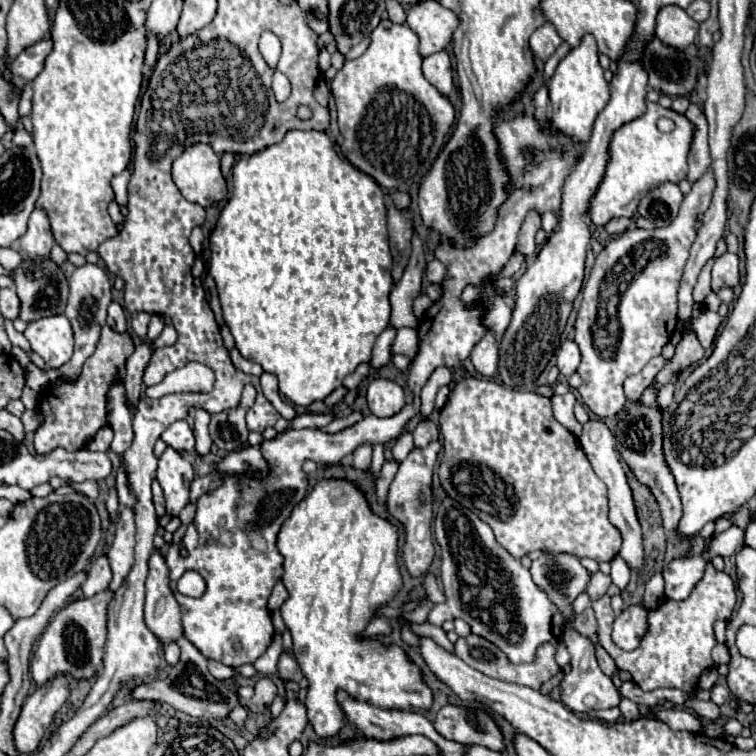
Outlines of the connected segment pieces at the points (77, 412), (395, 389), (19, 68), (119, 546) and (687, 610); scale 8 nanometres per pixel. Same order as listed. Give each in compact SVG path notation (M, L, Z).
M108 326L102 328L100 342L96 344L94 354L84 362L80 376L74 382L62 382L52 388L48 388L40 394L38 412L44 416L44 422L34 434L34 450L36 454L46 454L50 448L66 448L66 450L78 450L88 446L92 436L107 425L107 394L112 382L124 372L126 360L134 352L134 342L130 334L116 334Z
M372 380L368 386L368 406L374 416L390 418L398 414L406 404L404 388L390 380Z
M48 38L48 40L40 40L38 44L26 48L26 50L24 50L22 54L18 54L16 60L8 66L10 72L12 72L14 76L20 76L20 78L32 82L32 80L38 76L38 72L42 70L42 60L50 54L50 48L52 48L50 38Z
M124 508L116 522L116 536L108 550L108 560L112 566L112 582L110 590L118 590L126 580L132 564L134 564L134 512L132 508Z
M708 564L704 578L696 584L692 594L682 600L662 600L662 606L650 612L650 630L642 638L640 646L632 652L626 652L618 648L610 634L616 615L610 606L610 596L602 596L596 602L588 602L590 598L586 594L578 596L572 603L575 612L575 604L592 606L596 612L596 622L598 622L598 642L600 646L614 658L616 666L620 670L628 670L632 674L632 680L642 688L642 690L656 690L656 688L680 688L686 692L694 692L698 686L698 676L712 668L712 656L710 650L716 646L714 638L714 622L718 620L728 620L732 616L732 610L736 606L736 590L734 582L726 572L718 572L712 564Z

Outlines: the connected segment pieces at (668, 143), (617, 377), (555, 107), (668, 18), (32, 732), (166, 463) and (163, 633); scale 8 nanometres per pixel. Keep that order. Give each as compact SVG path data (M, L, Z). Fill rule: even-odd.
M648 102L648 110L644 116L632 120L630 124L624 124L614 132L610 142L610 164L606 168L606 176L592 200L590 206L590 220L594 226L604 226L612 218L626 216L630 218L640 200L654 188L658 188L664 182L680 182L688 174L688 150L694 138L694 124L674 110L662 110L660 104ZM660 116L668 116L676 122L676 130L670 134L664 134L656 128L656 120Z
M710 170L698 184L692 186L692 192L684 196L684 202L680 206L678 218L668 224L666 228L656 228L656 230L640 230L640 228L630 228L622 236L610 240L604 250L596 256L596 262L590 270L590 278L584 286L582 292L582 306L578 310L576 318L576 344L580 346L582 352L582 362L578 366L578 374L582 376L582 386L578 388L584 404L598 416L598 418L608 418L616 416L626 402L622 382L638 374L650 358L658 356L668 344L672 332L676 330L676 310L678 310L678 284L688 260L690 246L696 240L696 222L702 212L710 206L710 196L714 192L714 180L710 180Z
M584 36L582 44L578 48L572 48L568 56L558 64L554 76L548 82L548 92L552 104L552 112L550 112L552 128L568 136L572 142L586 144L590 140L598 112L610 100L610 88L608 82L604 80L604 70L598 64L598 48L592 36Z
M662 6L656 16L656 36L674 48L688 48L698 34L694 22L680 6Z
M54 680L54 684L46 684L46 688L38 688L26 698L14 724L14 746L18 752L32 754L38 748L54 714L66 702L70 688L72 684L66 684L66 680Z
M166 448L158 460L156 480L160 482L166 496L166 512L178 516L189 502L190 482L194 480L194 469L180 452Z
M154 550L150 558L150 574L146 580L146 626L162 642L170 644L182 636L182 614L178 602L168 586L168 568L160 554Z

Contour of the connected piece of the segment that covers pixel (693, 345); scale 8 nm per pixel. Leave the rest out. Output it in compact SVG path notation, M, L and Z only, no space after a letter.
M686 332L684 338L682 338L682 342L680 342L680 346L676 348L674 358L670 358L670 362L658 372L656 386L662 388L676 370L688 368L688 366L700 362L702 358L704 358L704 348L698 344L698 338L692 332Z

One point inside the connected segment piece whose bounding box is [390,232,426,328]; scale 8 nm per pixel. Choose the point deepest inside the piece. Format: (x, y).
(403, 294)

